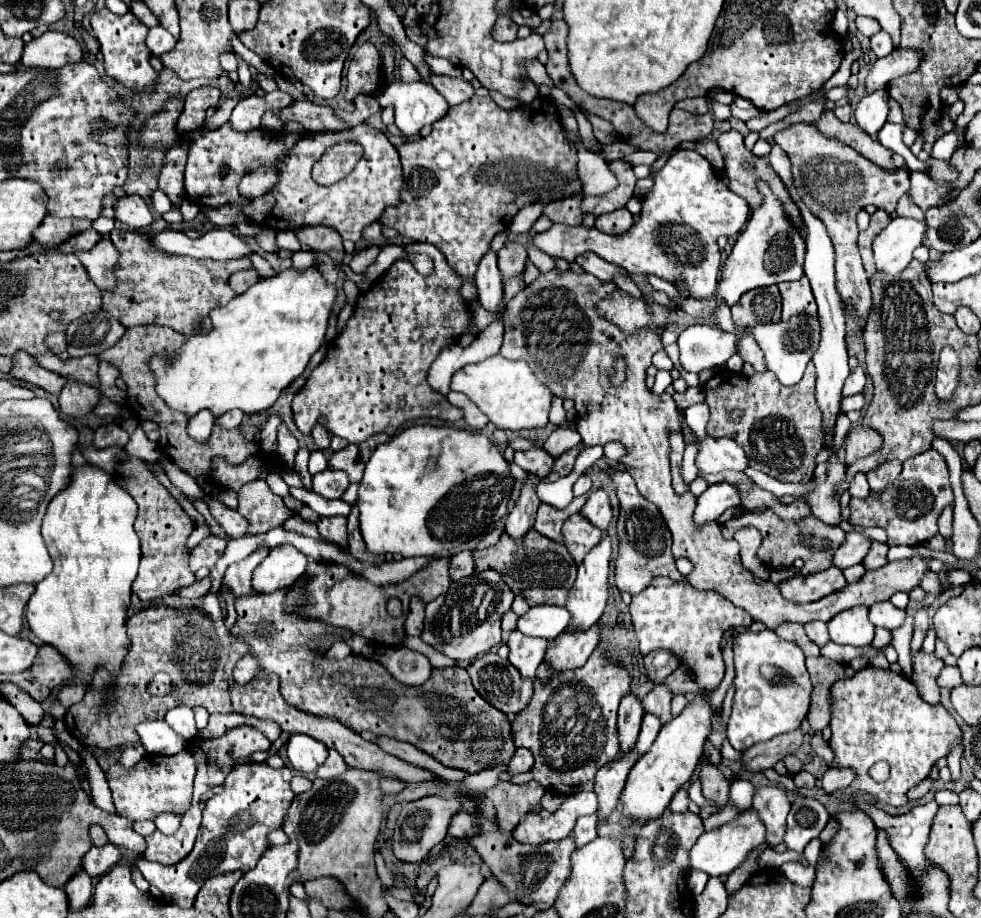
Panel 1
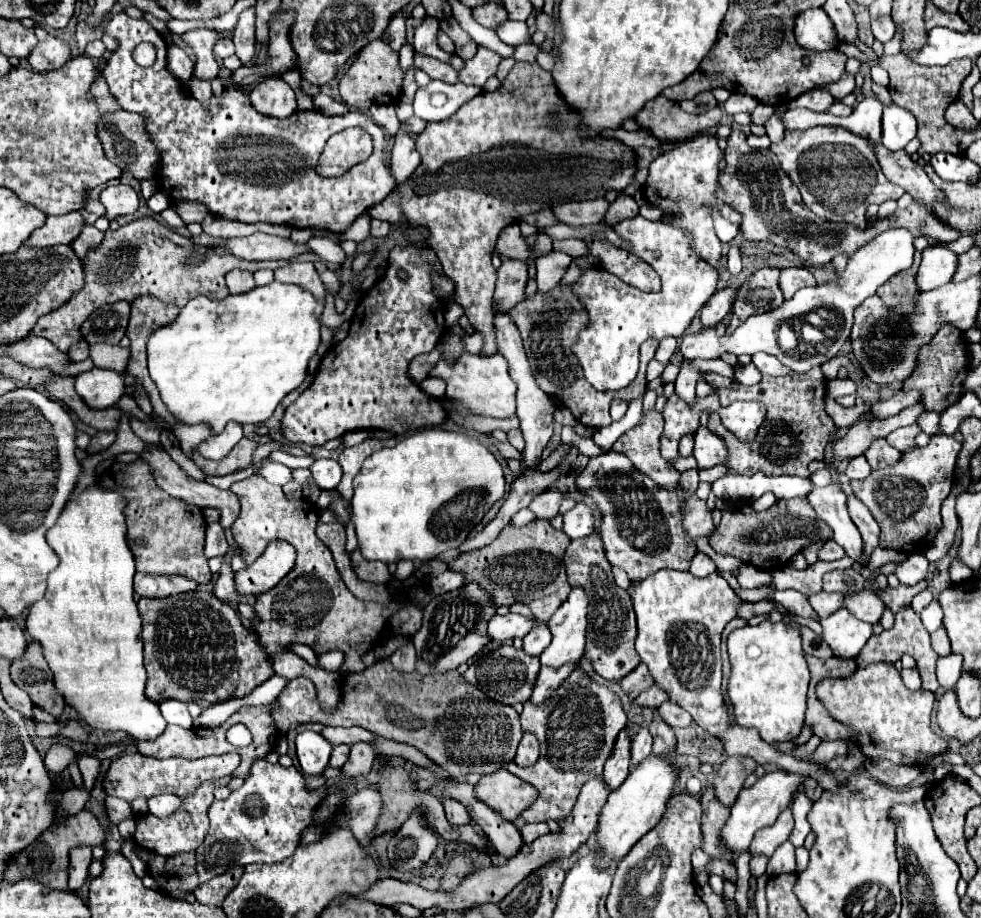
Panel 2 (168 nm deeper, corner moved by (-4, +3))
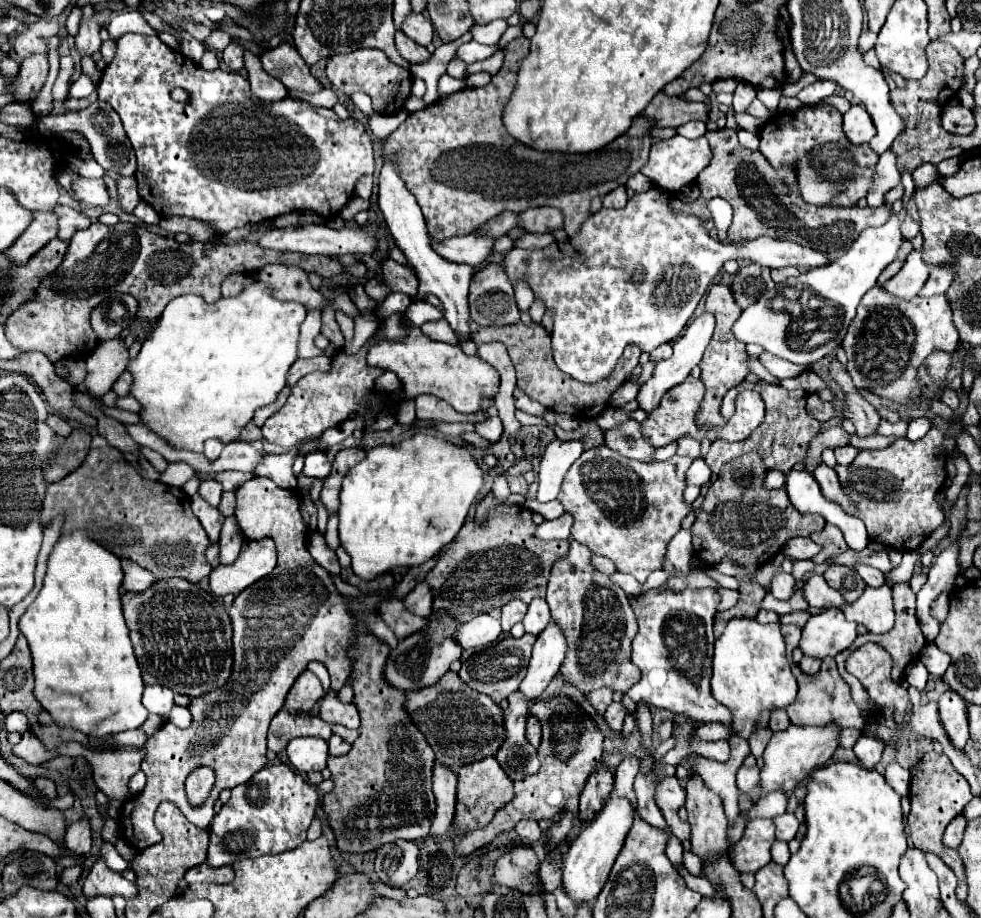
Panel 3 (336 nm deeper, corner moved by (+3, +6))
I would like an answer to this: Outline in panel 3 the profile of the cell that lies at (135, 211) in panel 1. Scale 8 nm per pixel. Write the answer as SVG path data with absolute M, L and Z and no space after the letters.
M77 179L73 183L73 191L77 191L79 199L87 205L107 205L109 203L109 191L103 179Z

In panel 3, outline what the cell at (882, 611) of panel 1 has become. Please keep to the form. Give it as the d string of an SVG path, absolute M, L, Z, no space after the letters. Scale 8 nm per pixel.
M811 575L807 579L805 599L807 599L809 607L815 607L815 609L831 609L831 607L843 609L845 605L849 605L839 591L835 591L833 587L827 585L823 575Z

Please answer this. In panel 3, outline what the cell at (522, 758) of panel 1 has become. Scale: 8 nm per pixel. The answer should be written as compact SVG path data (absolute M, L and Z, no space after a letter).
M533 715L527 719L527 741L533 747L539 747L539 741L541 741L541 725L539 725L539 719Z

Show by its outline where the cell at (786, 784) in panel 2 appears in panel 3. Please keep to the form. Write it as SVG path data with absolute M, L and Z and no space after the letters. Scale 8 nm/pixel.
M789 725L787 731L773 733L773 737L763 753L765 765L761 767L761 773L759 773L761 795L757 799L749 797L751 803L757 803L761 797L765 797L771 791L791 793L807 775L811 775L817 767L823 767L833 757L835 749L837 749L837 735L839 735L839 729L835 729L835 725L827 725L827 729Z

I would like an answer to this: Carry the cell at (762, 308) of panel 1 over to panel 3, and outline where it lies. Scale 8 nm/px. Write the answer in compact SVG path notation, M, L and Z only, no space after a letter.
M755 263L741 267L731 285L731 291L739 309L751 307L763 293L771 289L773 289L773 279L769 275L769 269Z

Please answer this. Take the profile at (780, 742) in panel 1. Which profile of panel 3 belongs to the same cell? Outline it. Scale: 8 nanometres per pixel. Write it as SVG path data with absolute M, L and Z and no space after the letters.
M691 775L685 791L685 807L691 823L691 851L703 859L707 849L719 845L719 849L727 853L727 819L721 797L705 785L701 775Z

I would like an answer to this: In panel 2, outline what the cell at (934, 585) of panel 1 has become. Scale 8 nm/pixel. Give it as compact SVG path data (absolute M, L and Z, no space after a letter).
M914 552L904 562L900 562L896 566L894 574L900 580L900 584L912 586L912 584L916 584L916 582L920 582L922 578L928 576L928 560L924 560L920 552Z

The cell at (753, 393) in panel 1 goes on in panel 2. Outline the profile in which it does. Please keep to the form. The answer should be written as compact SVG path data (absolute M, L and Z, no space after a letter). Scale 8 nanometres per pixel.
M820 366L804 372L804 374L788 374L788 376L762 376L762 380L756 386L740 386L738 390L726 390L720 388L720 404L728 406L736 400L760 400L766 410L766 422L762 424L756 440L752 442L740 442L734 434L730 434L716 414L710 416L708 428L720 436L726 446L730 448L730 456L726 458L728 472L726 474L746 474L754 476L756 472L762 472L766 476L780 476L780 474L792 474L808 478L808 464L812 460L824 460L824 448L826 448L826 436L834 432L832 418L824 412L824 374Z

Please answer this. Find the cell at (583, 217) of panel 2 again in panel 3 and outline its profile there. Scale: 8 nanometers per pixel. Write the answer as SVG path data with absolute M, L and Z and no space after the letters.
M537 207L521 213L521 225L529 233L553 233L563 229L563 213L555 207Z

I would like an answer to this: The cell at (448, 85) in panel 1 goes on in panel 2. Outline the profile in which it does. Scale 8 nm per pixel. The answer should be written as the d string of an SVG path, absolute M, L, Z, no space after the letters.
M414 54L414 66L424 70L432 80L442 80L442 82L448 82L448 84L456 84L458 82L458 72L446 64L446 62L440 62L440 60L434 60L430 56L422 56L422 54Z

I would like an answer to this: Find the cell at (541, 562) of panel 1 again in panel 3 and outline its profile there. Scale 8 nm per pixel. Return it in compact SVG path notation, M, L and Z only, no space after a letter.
M497 507L489 513L487 523L483 527L475 527L471 521L465 521L465 525L459 531L459 539L441 555L437 565L427 573L427 581L433 587L435 599L433 599L433 611L437 609L451 609L455 617L459 617L459 623L467 623L473 617L487 613L493 607L503 607L511 599L521 599L523 603L531 603L535 597L545 599L547 589L547 577L553 567L553 563L563 557L569 549L569 541L545 541L535 535L537 525L533 523L533 513L527 507Z

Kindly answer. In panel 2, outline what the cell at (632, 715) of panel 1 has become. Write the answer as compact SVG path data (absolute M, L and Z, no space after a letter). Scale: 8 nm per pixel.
M622 730L610 760L606 760L604 764L602 780L610 790L616 790L626 780L628 772L630 772L630 734L628 730Z

